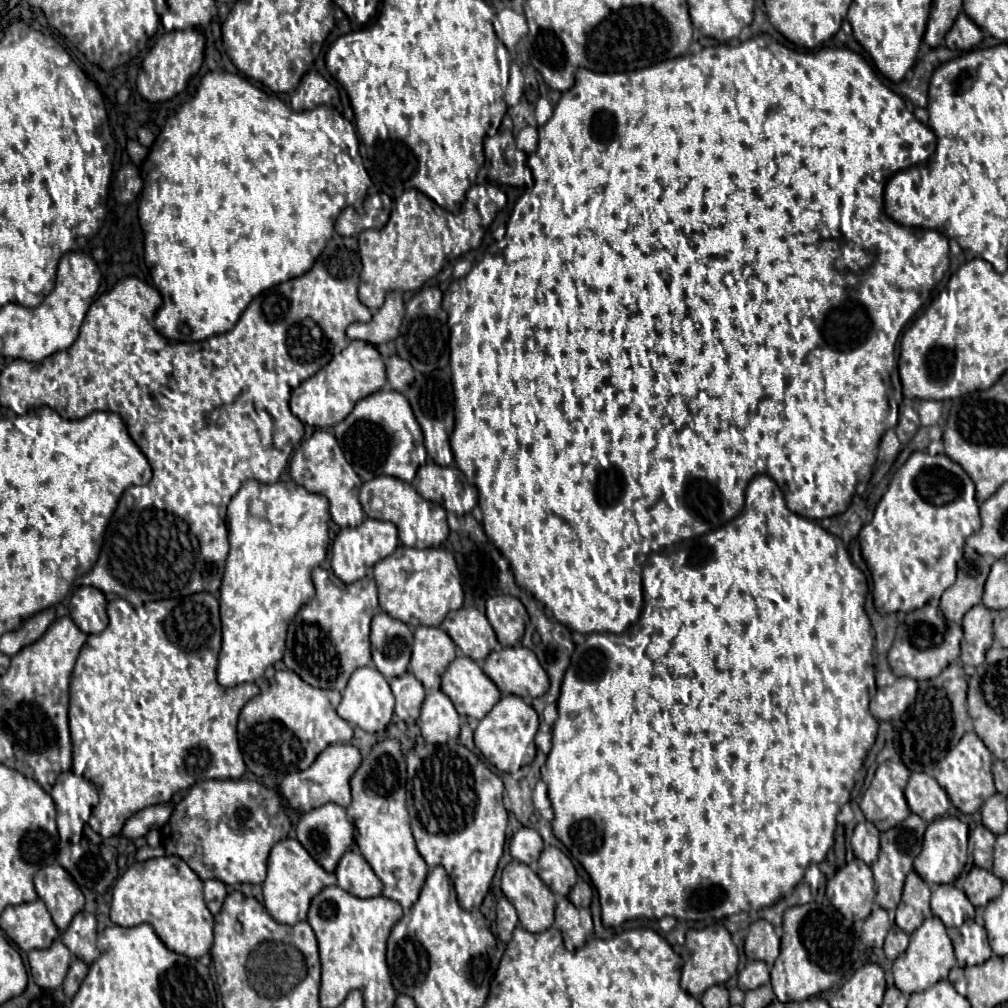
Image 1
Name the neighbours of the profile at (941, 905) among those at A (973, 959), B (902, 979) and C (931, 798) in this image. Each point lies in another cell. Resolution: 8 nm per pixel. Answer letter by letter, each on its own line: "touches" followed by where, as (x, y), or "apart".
A: touches (962, 924)
B: touches (941, 921)
C: apart

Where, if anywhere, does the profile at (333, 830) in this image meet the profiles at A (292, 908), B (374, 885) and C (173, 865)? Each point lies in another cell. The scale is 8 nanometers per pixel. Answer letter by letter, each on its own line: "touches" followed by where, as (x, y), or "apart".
A: touches (311, 856)
B: touches (341, 858)
C: apart

